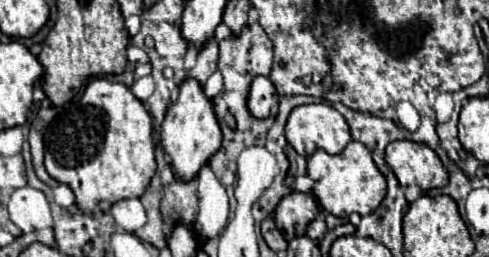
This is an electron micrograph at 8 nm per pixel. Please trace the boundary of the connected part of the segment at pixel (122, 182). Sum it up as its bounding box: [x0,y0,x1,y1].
[45,78,157,214]

